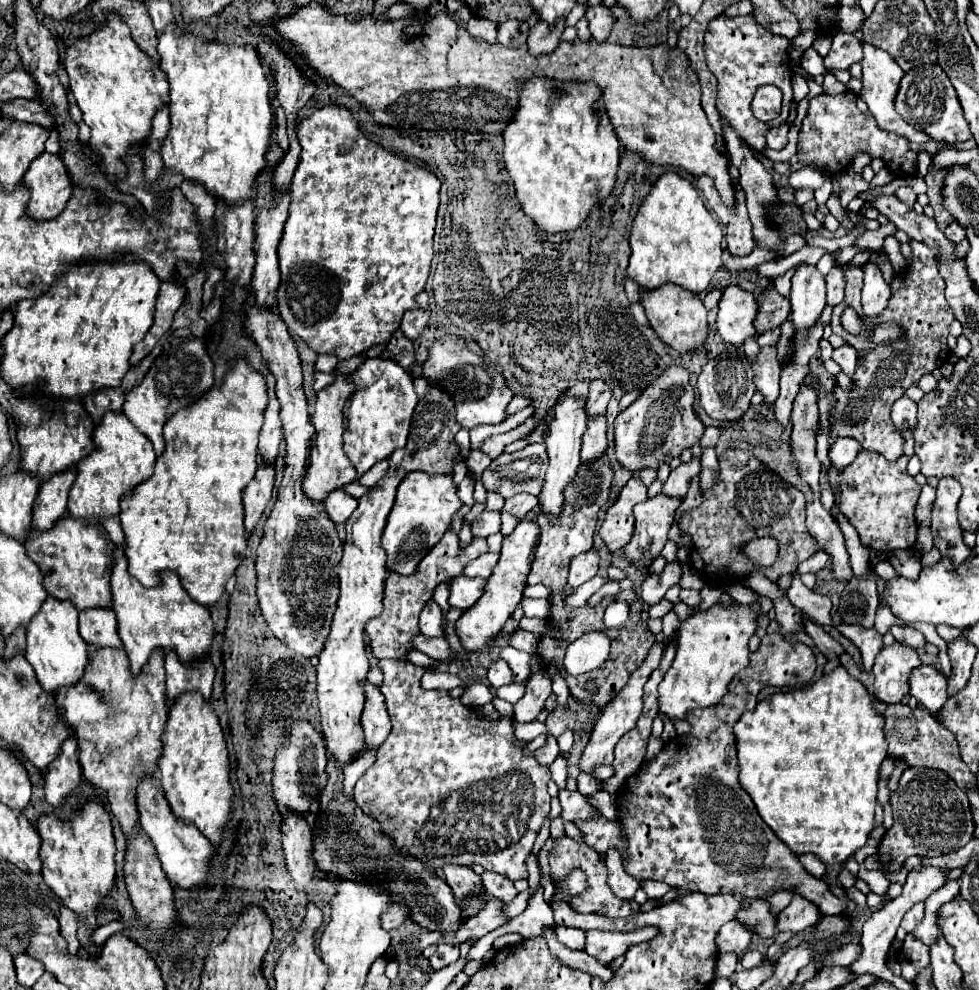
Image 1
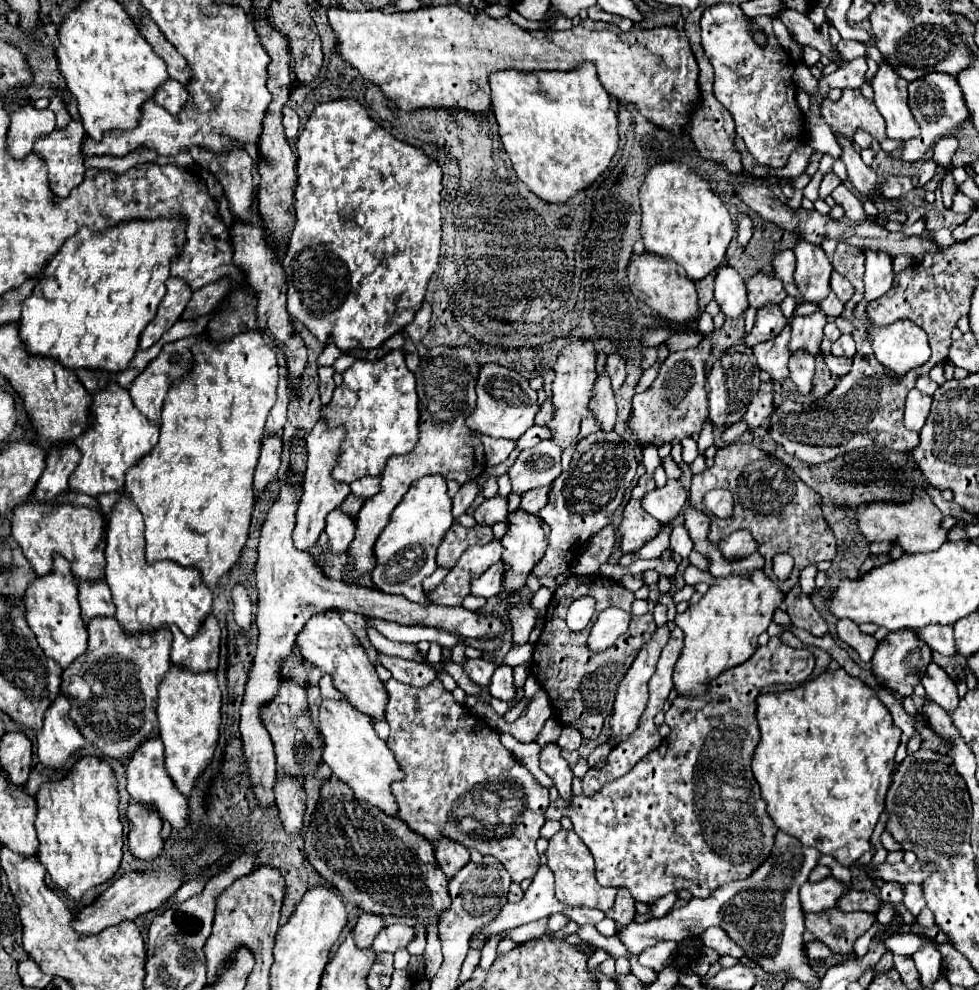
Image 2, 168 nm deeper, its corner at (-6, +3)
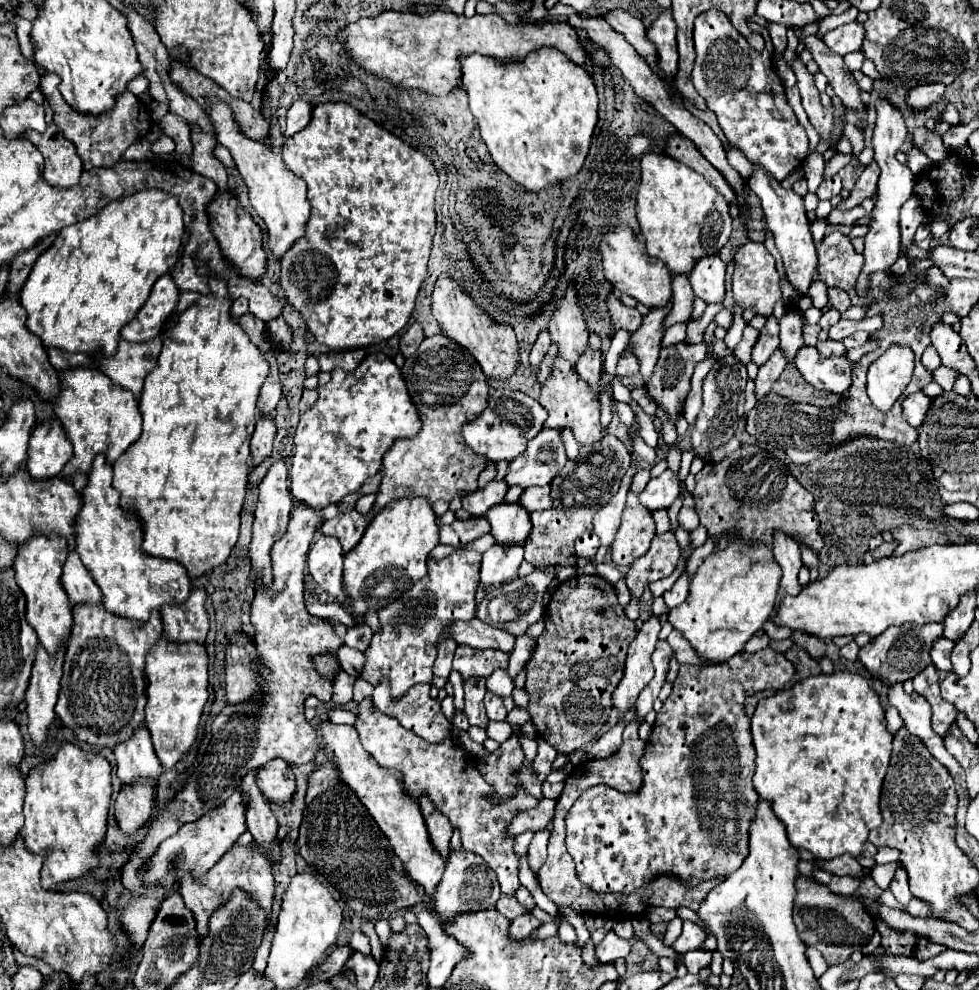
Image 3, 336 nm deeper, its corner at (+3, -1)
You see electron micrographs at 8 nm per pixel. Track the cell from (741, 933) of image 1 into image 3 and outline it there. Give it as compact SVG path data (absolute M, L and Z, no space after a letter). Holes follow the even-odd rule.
M696 949L696 951L688 951L684 955L684 965L688 969L688 973L698 973L700 969L708 967L712 961L712 953L710 951L702 951L702 949Z

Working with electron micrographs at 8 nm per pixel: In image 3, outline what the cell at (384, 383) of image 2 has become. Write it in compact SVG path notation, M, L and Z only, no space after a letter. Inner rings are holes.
M372 353L358 365L358 369L350 373L334 369L330 375L332 379L326 385L318 387L318 401L314 403L314 407L300 417L294 437L296 451L290 469L290 491L294 499L314 509L322 509L330 503L340 501L344 495L358 491L368 477L380 471L382 457L394 445L394 441L414 437L422 427L418 409L410 399L402 373L388 355Z

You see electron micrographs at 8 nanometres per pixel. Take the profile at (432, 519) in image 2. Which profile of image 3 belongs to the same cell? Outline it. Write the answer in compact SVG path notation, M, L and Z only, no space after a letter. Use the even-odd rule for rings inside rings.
M414 497L388 503L372 517L360 543L344 557L342 583L350 597L350 615L364 617L368 611L380 611L390 601L396 601L414 581L426 575L426 559L436 545L438 523L426 499Z

